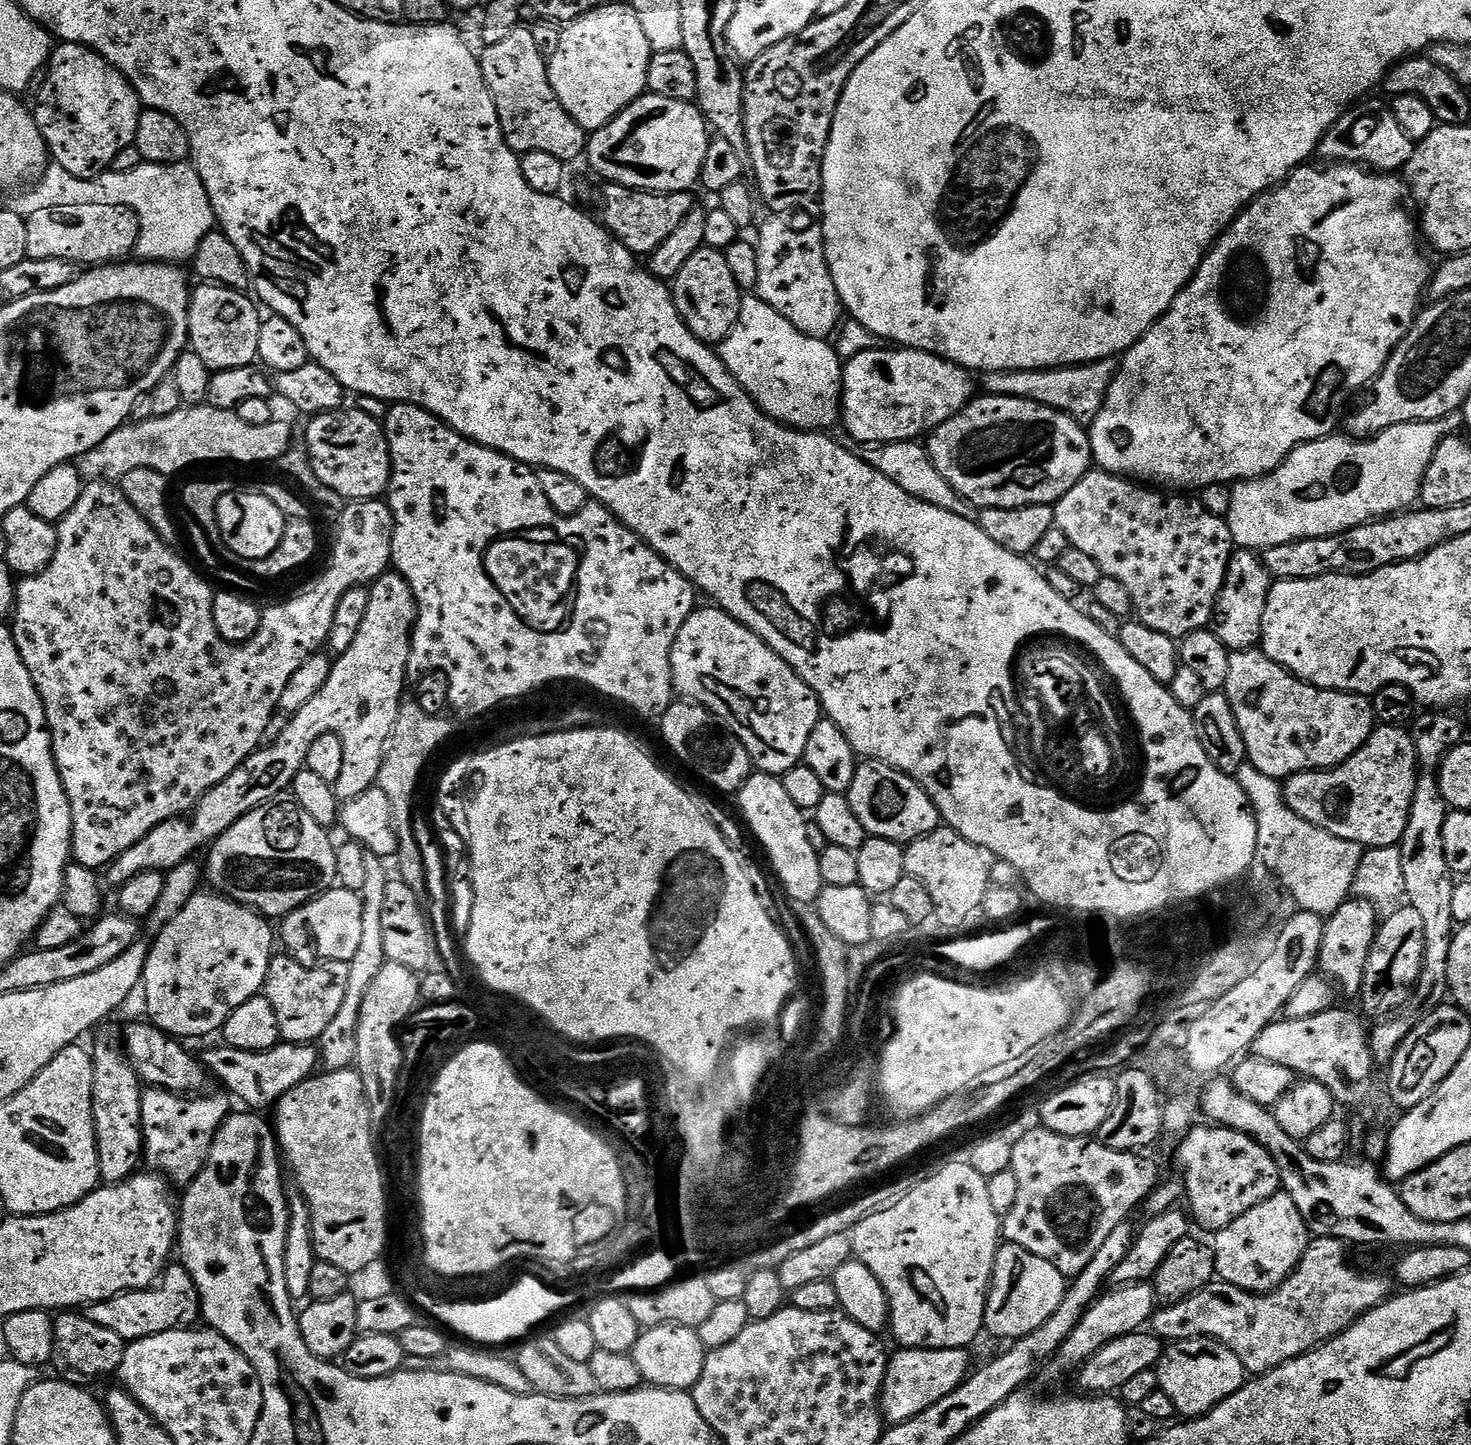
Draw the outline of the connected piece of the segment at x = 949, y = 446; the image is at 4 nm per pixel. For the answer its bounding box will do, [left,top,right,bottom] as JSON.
[926,394,1093,509]

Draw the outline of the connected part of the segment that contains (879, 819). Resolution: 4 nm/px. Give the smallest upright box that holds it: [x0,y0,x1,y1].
[846,759,942,844]

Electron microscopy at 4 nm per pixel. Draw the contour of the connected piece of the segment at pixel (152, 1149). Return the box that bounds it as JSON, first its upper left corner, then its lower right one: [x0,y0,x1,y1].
[140,1086,230,1186]

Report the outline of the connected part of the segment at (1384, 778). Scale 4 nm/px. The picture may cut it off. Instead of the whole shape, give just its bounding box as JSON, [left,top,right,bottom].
[1282,724,1418,850]

